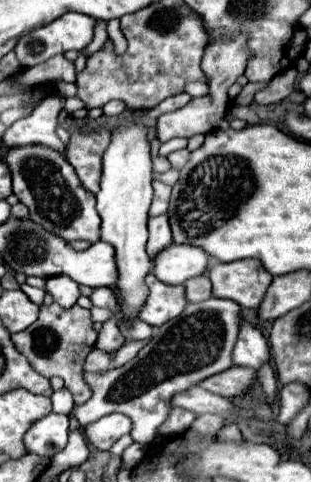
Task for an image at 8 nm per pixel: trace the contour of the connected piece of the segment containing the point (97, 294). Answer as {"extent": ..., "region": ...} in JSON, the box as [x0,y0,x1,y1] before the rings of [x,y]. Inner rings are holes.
{"extent":[90,287,118,309],"region":[[[98,287],[98,289],[94,289],[92,295],[90,295],[90,301],[96,307],[110,307],[110,309],[118,307],[118,303],[114,299],[114,291],[110,287]]]}

